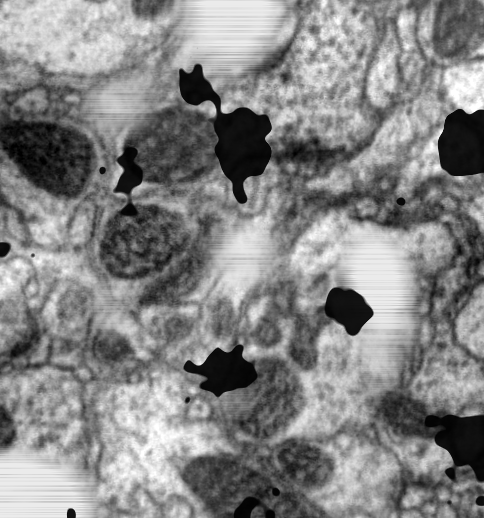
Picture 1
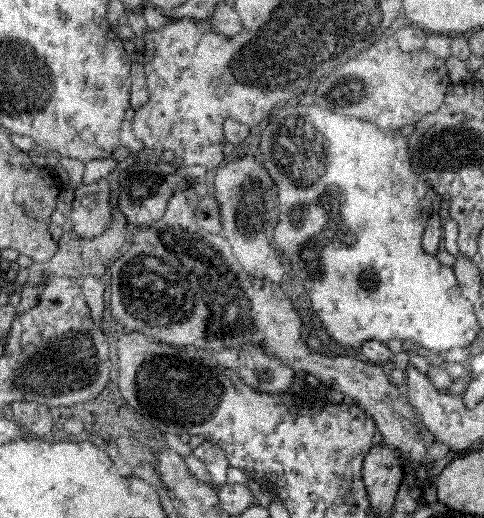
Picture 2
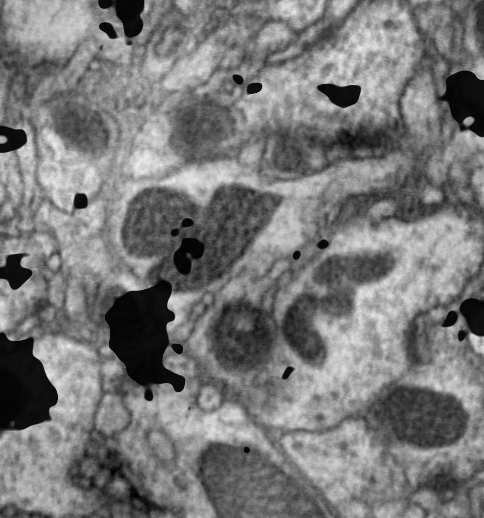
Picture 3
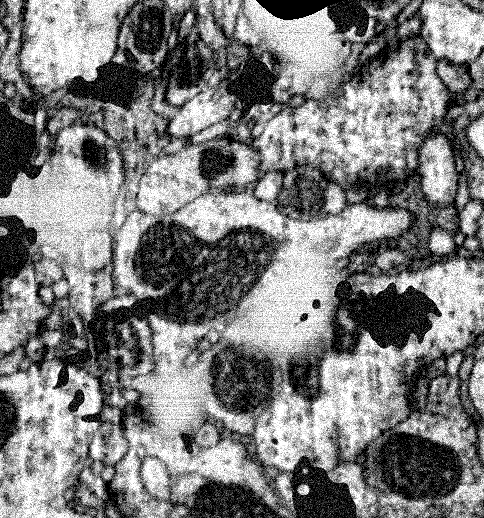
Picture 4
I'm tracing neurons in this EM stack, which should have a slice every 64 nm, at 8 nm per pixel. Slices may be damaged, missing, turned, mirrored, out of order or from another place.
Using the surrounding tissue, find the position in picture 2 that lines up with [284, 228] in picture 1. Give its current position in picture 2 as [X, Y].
[300, 322]

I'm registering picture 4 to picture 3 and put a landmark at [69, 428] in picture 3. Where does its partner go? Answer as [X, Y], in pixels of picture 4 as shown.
[66, 454]

